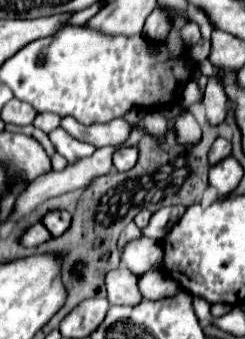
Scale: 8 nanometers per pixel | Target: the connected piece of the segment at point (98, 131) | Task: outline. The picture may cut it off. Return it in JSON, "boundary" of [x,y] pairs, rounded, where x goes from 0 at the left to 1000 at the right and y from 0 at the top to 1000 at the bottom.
{"boundary":[[[261,345],[245,375],[278,386],[318,416],[351,416],[384,434],[433,434],[433,428],[498,428],[522,416],[522,398],[539,386],[539,369],[514,351],[449,357],[441,369],[318,369],[310,351]]]}

